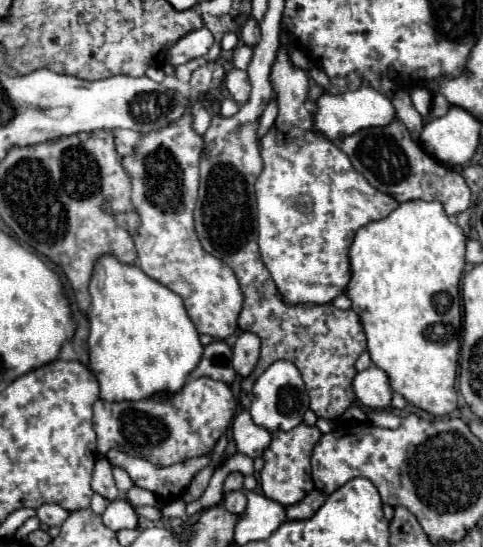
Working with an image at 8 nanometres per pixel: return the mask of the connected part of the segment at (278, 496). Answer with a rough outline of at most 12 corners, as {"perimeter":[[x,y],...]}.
{"perimeter":[[273,432],[263,452],[263,494],[291,506],[311,492],[321,432]]}

